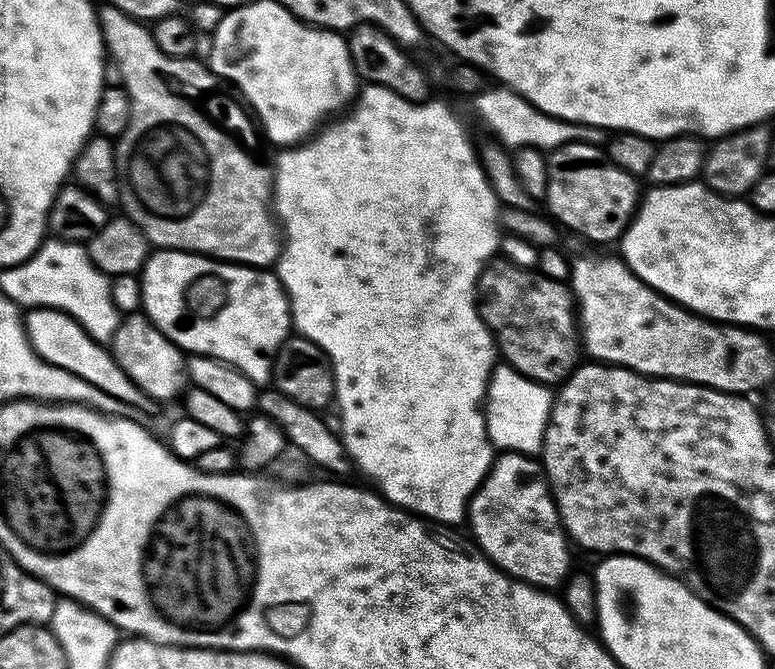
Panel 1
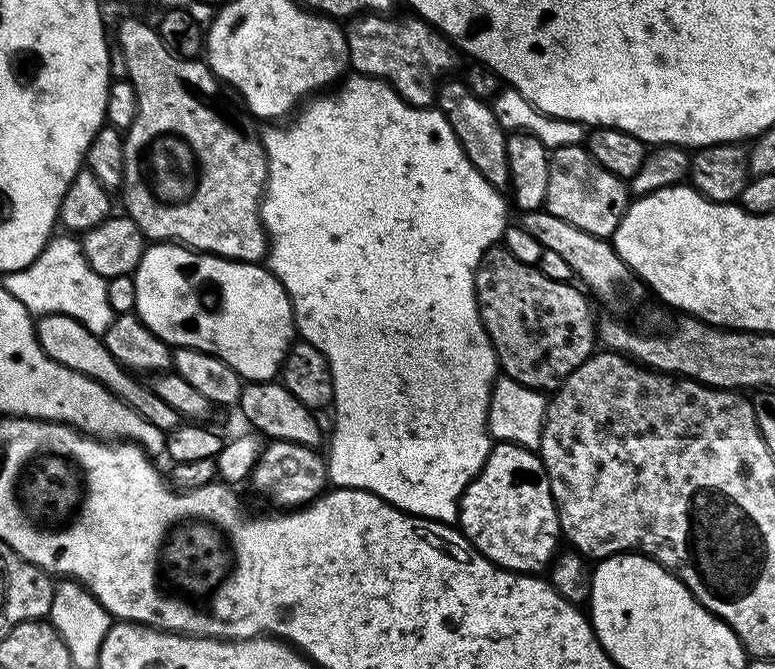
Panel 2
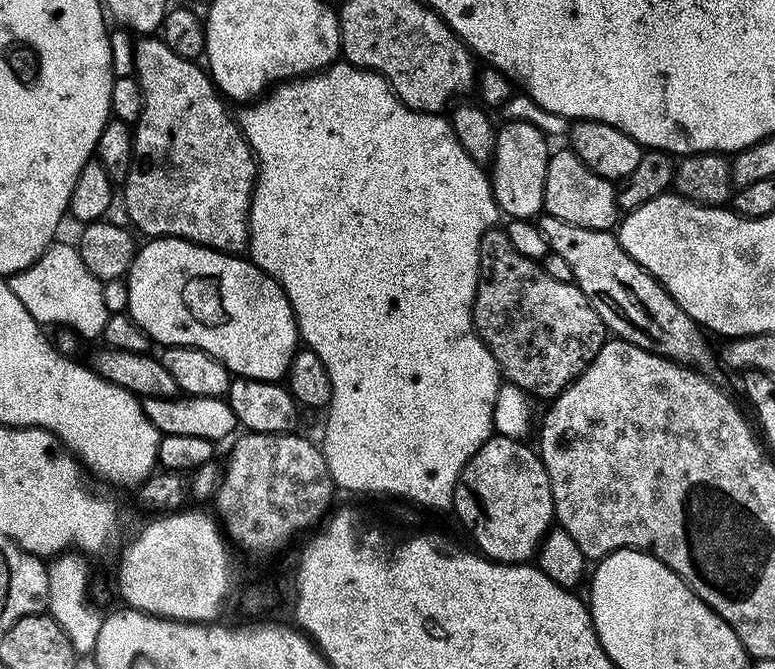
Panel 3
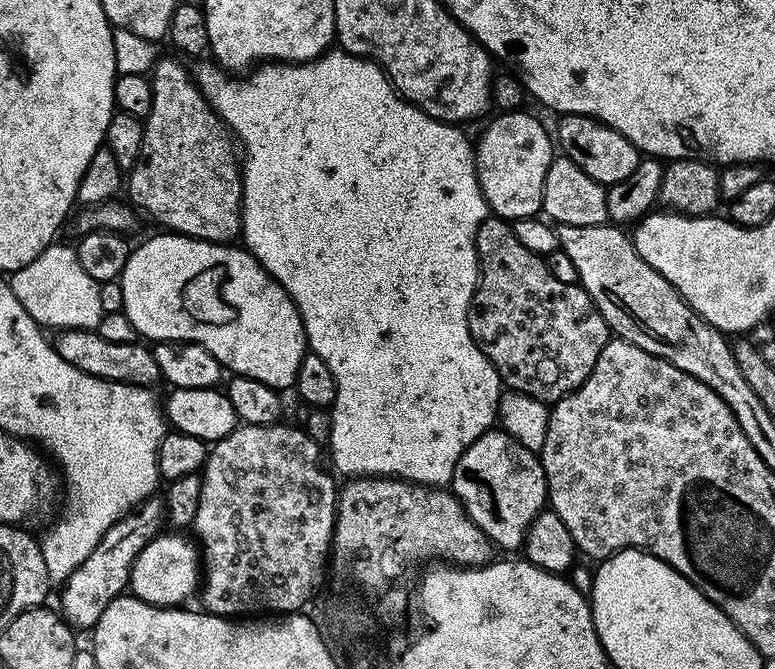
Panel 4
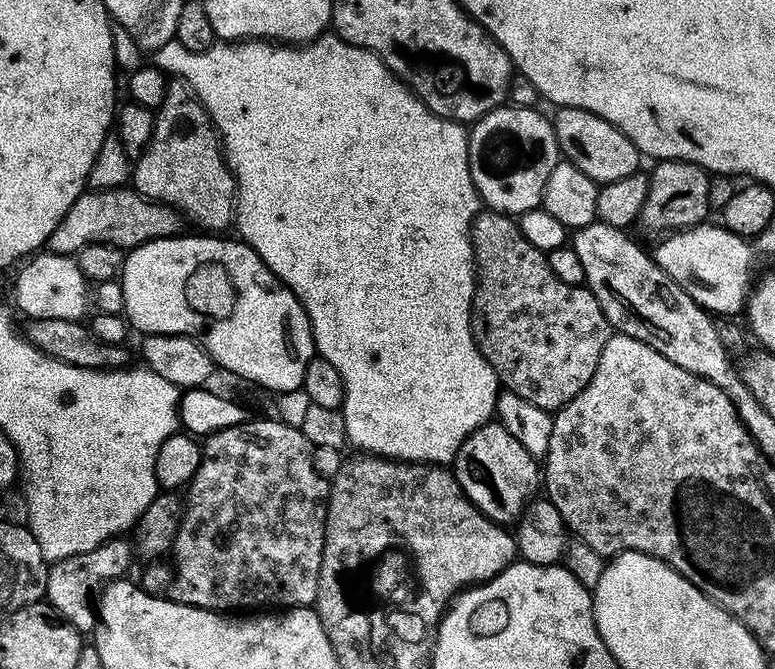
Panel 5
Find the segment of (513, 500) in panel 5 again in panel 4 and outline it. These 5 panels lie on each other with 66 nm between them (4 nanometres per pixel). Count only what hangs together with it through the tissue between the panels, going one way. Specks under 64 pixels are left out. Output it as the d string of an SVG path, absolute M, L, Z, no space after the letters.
M489 430L482 433L458 458L456 469L452 471L450 491L464 507L464 513L468 515L468 519L484 533L491 543L493 540L500 548L520 550L524 547L528 527L532 525L537 514L545 511L548 483L537 453L522 446L508 432Z

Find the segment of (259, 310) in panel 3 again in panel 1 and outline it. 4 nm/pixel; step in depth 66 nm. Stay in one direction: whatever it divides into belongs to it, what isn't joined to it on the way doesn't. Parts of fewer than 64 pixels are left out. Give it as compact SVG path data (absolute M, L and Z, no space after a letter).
M156 250L145 260L140 276L142 308L156 329L175 343L182 342L182 350L194 328L208 332L208 357L212 357L220 338L224 336L226 365L231 365L253 382L267 381L272 374L272 357L288 339L293 327L288 296L280 284L280 278L272 270L250 268L246 264L234 264L217 260L207 254Z

